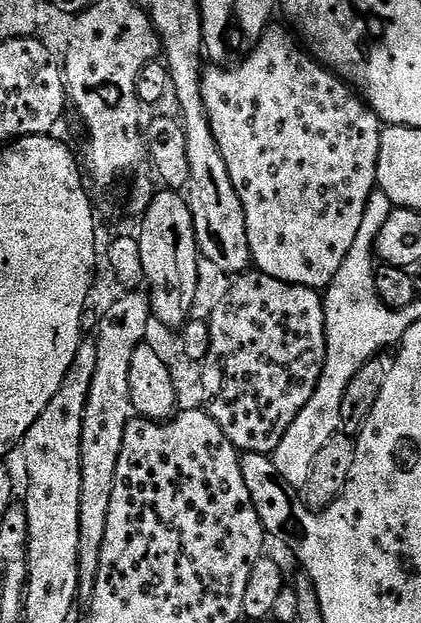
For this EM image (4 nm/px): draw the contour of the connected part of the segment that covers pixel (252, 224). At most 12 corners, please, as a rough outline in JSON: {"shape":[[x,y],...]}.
{"shape":[[285,29],[204,70],[252,264],[324,290],[383,122]]}

